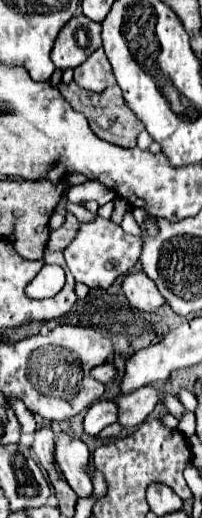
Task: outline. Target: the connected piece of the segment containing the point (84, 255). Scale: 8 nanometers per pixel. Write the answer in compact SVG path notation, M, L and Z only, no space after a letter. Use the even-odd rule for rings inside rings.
M97 217L91 223L83 223L73 243L63 251L73 277L79 283L85 283L87 287L101 289L111 287L111 283L119 275L125 275L137 263L137 253L141 253L141 237L125 233L119 225L103 217Z

